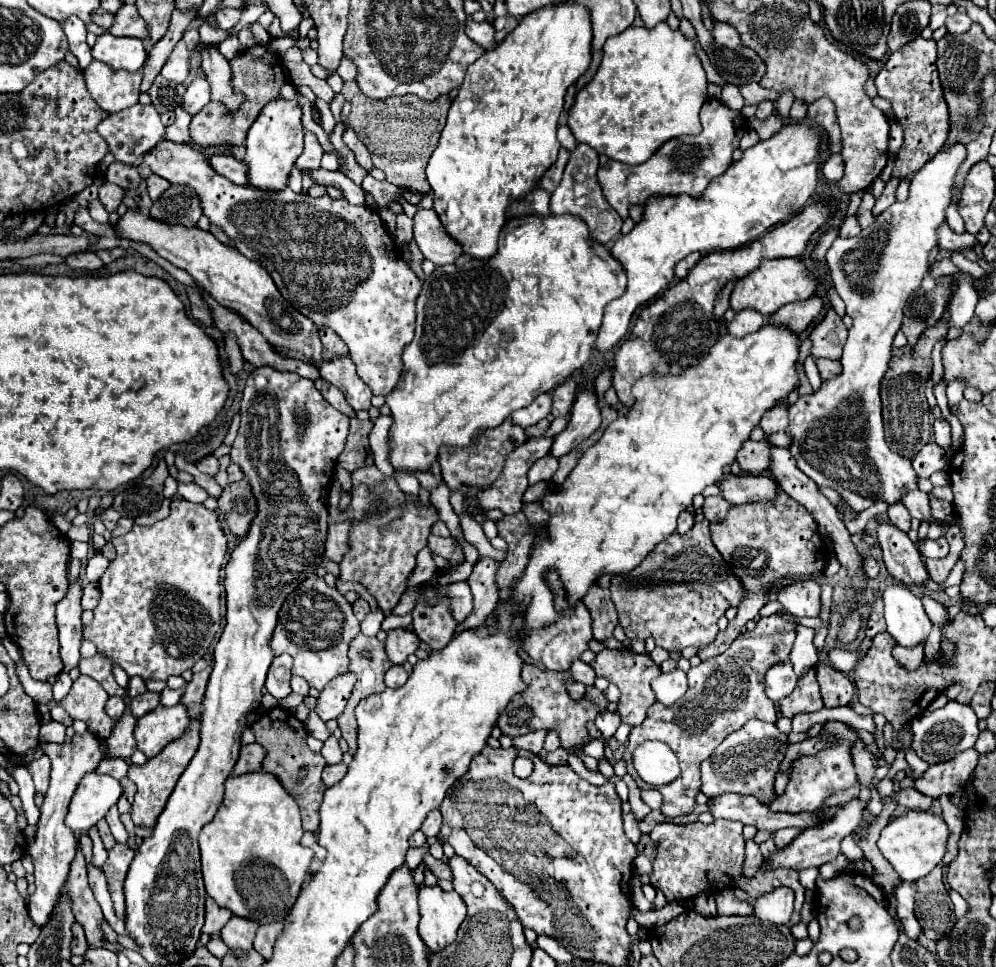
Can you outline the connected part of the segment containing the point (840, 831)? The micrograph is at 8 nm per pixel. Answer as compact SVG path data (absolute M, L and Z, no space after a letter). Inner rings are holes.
M854 798L846 804L840 806L840 810L836 810L836 818L832 818L832 822L824 822L824 826L816 826L812 830L804 830L790 846L778 850L770 860L766 860L768 868L774 870L774 868L794 868L794 870L802 870L802 868L810 868L810 866L816 866L820 868L822 864L826 862L832 862L838 854L840 854L840 842L850 836L856 826L862 822L862 812L864 812L866 804L860 800L860 798Z

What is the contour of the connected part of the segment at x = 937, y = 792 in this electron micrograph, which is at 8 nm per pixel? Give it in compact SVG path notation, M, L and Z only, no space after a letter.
M972 748L968 754L960 754L960 758L954 758L952 762L942 762L940 766L930 766L916 782L914 788L930 798L940 798L944 794L960 792L970 774L974 772L978 762L978 752Z

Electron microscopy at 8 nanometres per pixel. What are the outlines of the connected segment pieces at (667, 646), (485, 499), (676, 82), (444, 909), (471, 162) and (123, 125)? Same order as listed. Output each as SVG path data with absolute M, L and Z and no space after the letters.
M702 520L684 536L674 532L632 572L612 578L612 602L618 612L618 622L630 640L654 638L656 646L668 652L682 652L686 646L702 648L714 642L718 618L730 606L740 604L744 588L712 544L708 526L710 522Z
M528 438L526 444L512 450L512 454L506 456L500 478L492 486L480 490L476 496L476 506L480 512L496 508L502 514L516 514L522 506L522 494L528 488L526 474L536 460L544 458L550 452L552 442L552 438Z
M660 22L660 26L654 26L652 30L648 30L648 28L644 28L644 26L630 26L630 28L626 28L622 34L612 36L612 38L606 40L600 68L598 68L596 76L592 78L592 82L576 94L576 102L574 102L574 106L572 106L570 114L568 114L568 126L570 126L570 130L572 130L572 134L574 134L574 138L576 138L578 142L584 142L584 144L592 146L598 154L606 154L606 156L612 158L612 160L618 160L618 162L626 162L626 164L636 166L636 164L640 164L640 162L646 162L664 142L668 142L668 140L672 140L672 138L688 136L688 134L694 134L694 136L700 134L702 124L700 124L698 112L700 112L702 104L704 104L706 98L708 98L708 96L706 96L706 86L708 86L708 82L706 82L706 72L704 72L704 68L702 68L702 62L700 62L696 50L694 50L694 40L686 38L680 30L672 30L666 22Z
M422 884L418 890L418 904L420 938L430 950L442 950L448 946L450 936L456 936L458 926L466 918L462 898L454 890L446 892L440 886Z
M554 2L520 18L518 26L494 48L474 62L450 106L440 142L426 166L428 182L434 190L434 210L452 238L464 246L472 258L496 254L498 234L504 226L508 204L530 192L540 176L556 162L560 142L556 138L558 116L564 106L566 90L590 66L592 28L588 6L578 2Z
M134 104L122 112L108 114L98 124L98 134L108 142L108 148L114 154L116 161L128 166L136 166L144 154L148 154L160 140L164 140L166 126L162 124L160 114L156 112L156 108L152 104L148 104L148 106Z

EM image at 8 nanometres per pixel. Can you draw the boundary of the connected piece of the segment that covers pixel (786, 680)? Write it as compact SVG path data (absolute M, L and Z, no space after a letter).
M778 662L776 666L770 666L764 676L764 692L772 702L780 702L796 688L796 674L792 668L792 662Z

